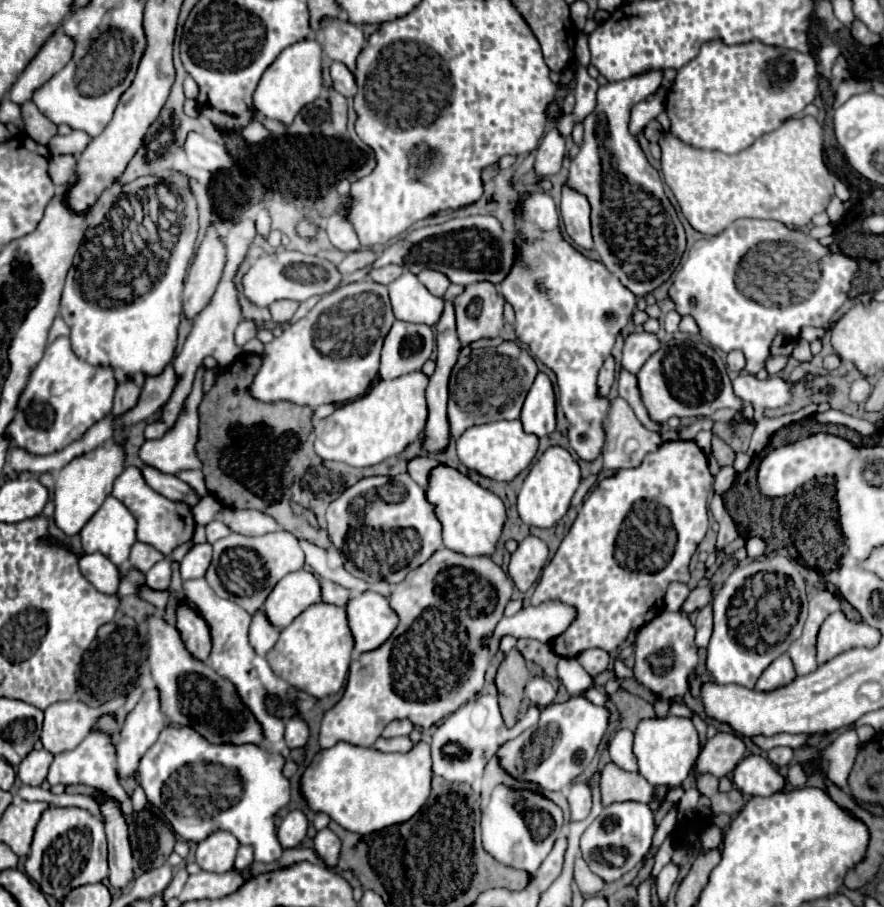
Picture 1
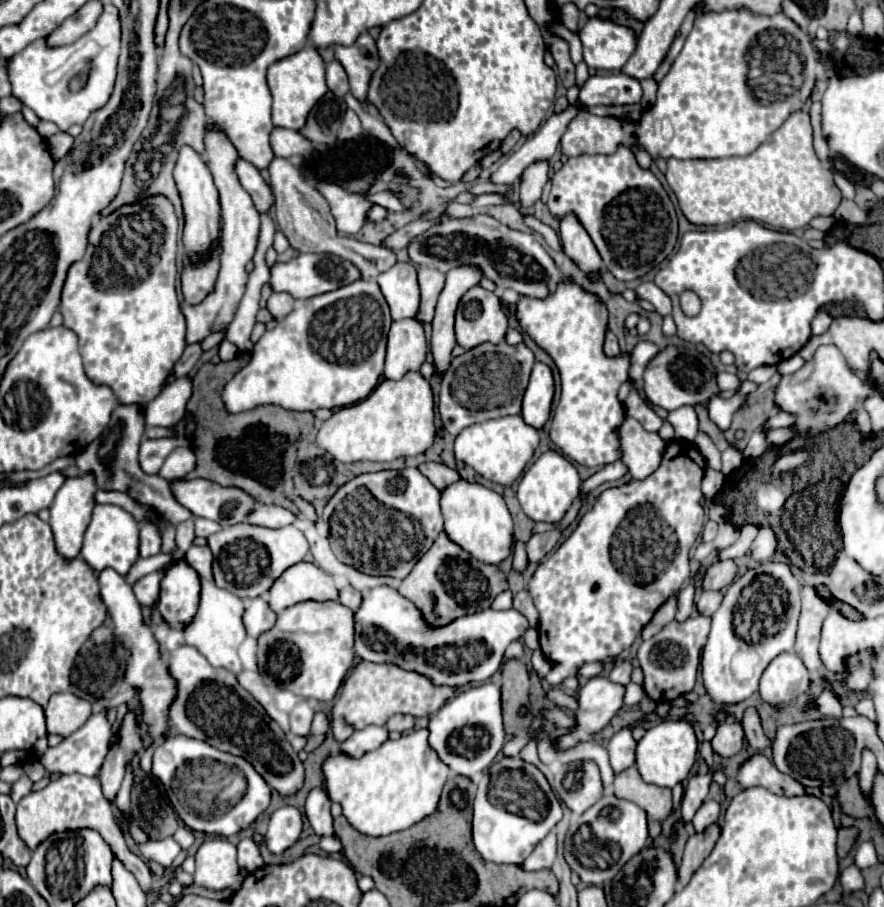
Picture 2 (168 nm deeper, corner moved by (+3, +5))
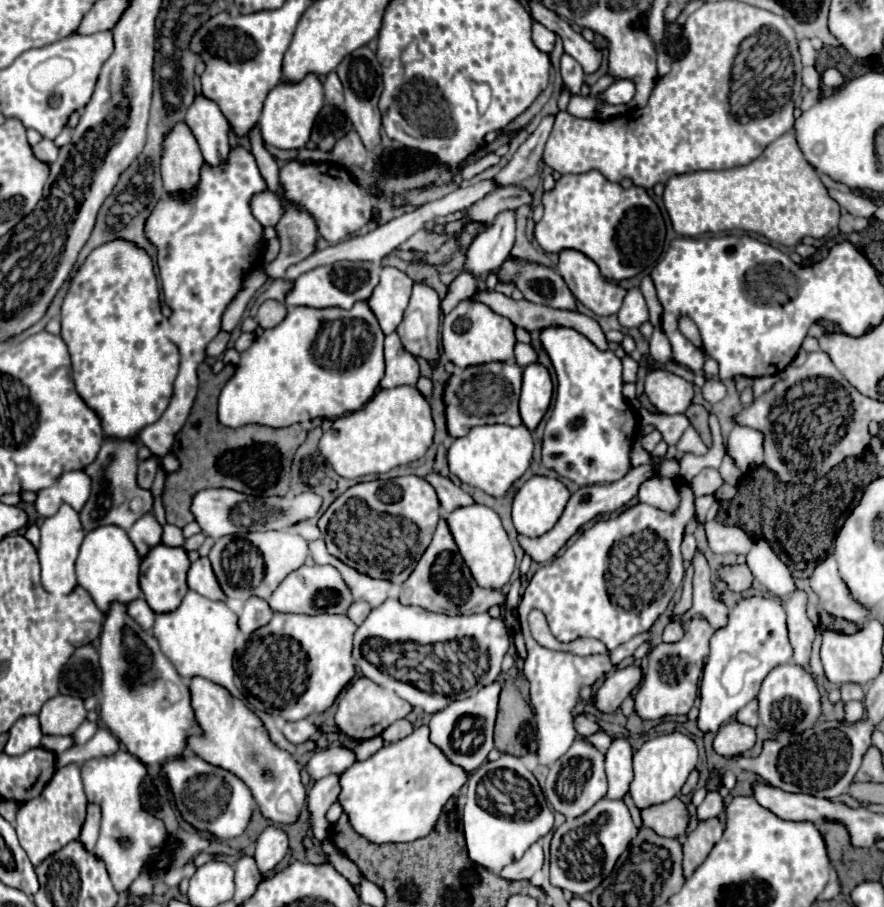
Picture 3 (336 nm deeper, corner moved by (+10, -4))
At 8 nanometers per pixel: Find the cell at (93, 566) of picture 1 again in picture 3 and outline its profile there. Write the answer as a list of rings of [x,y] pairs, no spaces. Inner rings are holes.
[[[114,604],[106,614],[100,634],[100,718],[126,750],[144,764],[164,762],[182,756],[190,736],[200,736],[196,714],[190,706],[190,688],[160,652],[158,640],[144,632],[126,612],[124,604]]]

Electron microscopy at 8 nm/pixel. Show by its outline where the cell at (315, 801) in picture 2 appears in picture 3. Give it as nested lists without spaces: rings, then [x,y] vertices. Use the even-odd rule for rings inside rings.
[[[332,774],[322,780],[316,780],[308,792],[310,824],[314,830],[314,838],[318,840],[324,840],[328,836],[326,810],[338,800],[338,794],[340,794],[340,774]]]

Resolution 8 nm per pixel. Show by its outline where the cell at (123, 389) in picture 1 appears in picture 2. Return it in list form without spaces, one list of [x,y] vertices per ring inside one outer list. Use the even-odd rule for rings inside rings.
[[[115,407],[115,411],[111,413],[111,421],[105,427],[105,431],[99,435],[99,439],[95,439],[93,443],[89,443],[77,457],[75,463],[79,467],[79,471],[93,471],[97,475],[97,485],[99,489],[117,489],[117,491],[125,491],[129,493],[133,499],[139,499],[145,505],[151,505],[159,511],[159,515],[163,515],[167,521],[171,521],[173,525],[193,517],[191,511],[187,511],[183,505],[179,505],[175,501],[175,497],[171,495],[169,489],[169,481],[159,477],[159,475],[145,475],[137,463],[137,451],[139,451],[139,443],[143,437],[143,427],[145,427],[145,419],[143,419],[143,407]]]

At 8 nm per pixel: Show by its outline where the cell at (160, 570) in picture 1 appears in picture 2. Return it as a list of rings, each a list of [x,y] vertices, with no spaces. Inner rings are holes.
[[[153,571],[149,575],[145,575],[143,579],[139,579],[135,585],[133,585],[133,593],[137,597],[137,601],[141,605],[147,605],[151,607],[159,595],[159,583],[161,583],[161,571]]]

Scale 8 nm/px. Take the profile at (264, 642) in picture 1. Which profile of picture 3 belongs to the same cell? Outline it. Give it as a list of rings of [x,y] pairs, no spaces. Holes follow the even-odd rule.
[[[252,596],[244,602],[244,610],[240,614],[240,630],[244,634],[250,634],[256,628],[268,624],[272,614],[274,614],[274,610],[268,606],[266,600],[260,600],[258,596]]]

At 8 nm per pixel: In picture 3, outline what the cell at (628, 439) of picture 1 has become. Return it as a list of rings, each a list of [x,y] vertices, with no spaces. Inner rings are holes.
[[[654,476],[654,478],[646,480],[640,486],[638,498],[640,498],[640,502],[646,502],[664,512],[676,512],[676,508],[680,506],[680,496],[676,492],[674,482],[668,478],[662,478],[662,476]]]

